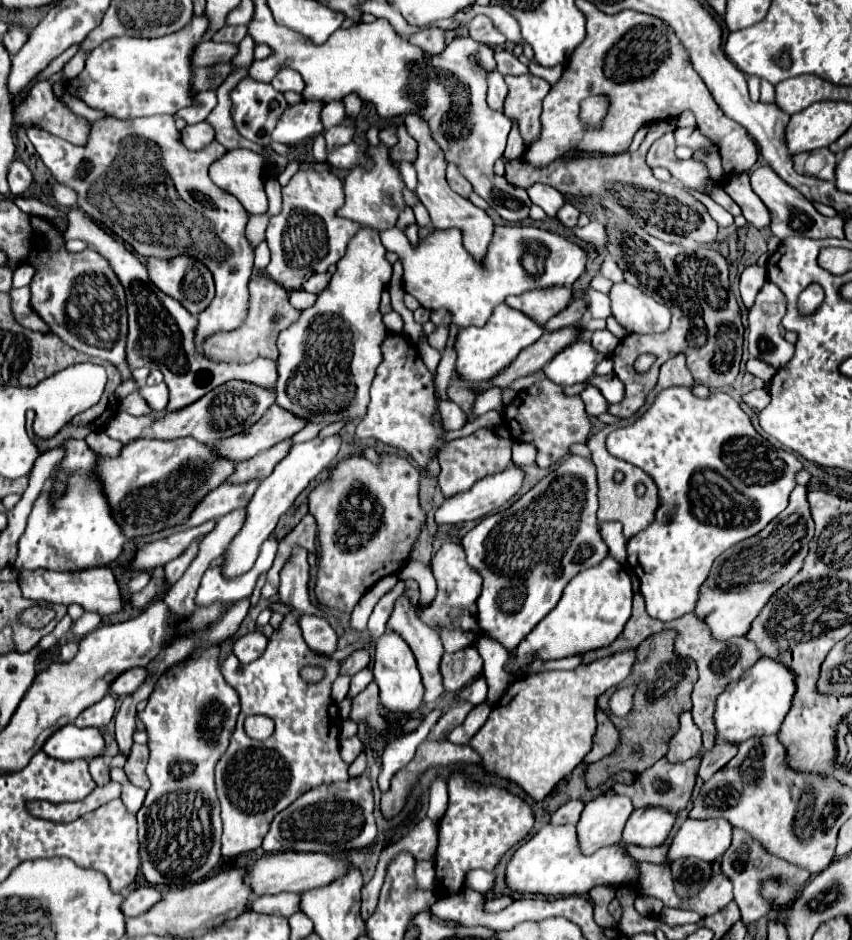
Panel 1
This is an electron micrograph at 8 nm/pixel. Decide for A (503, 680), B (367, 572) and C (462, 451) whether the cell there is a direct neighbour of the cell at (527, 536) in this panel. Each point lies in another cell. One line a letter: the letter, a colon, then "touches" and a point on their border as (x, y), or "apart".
A: touches (500, 643)
B: apart
C: apart

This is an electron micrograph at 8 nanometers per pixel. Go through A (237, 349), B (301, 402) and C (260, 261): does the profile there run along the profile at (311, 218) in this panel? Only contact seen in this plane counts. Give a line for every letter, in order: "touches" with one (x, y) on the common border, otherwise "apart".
A: touches (276, 282)
B: touches (346, 245)
C: touches (270, 256)

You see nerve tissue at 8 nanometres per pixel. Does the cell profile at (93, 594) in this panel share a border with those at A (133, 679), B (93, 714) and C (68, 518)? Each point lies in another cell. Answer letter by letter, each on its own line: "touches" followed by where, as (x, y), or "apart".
A: apart
B: apart
C: touches (45, 568)

